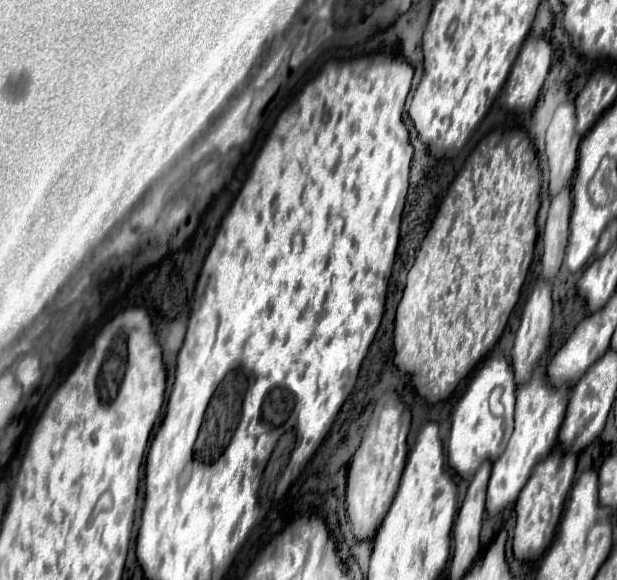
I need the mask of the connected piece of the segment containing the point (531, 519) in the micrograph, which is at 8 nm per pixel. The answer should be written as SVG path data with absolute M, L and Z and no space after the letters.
M558 447L534 467L526 487L520 491L516 501L514 555L520 561L536 561L550 545L558 519L562 515L562 507L564 507L562 503L566 501L566 495L572 487L574 473L576 473L576 455L562 455Z

